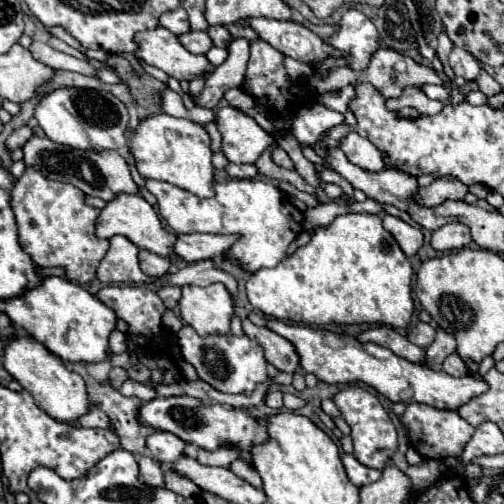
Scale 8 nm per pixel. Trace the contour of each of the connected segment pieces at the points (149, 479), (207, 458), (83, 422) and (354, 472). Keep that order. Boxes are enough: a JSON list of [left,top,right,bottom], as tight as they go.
[[138,456,164,486],[198,446,240,468],[76,406,108,428],[342,454,380,488]]

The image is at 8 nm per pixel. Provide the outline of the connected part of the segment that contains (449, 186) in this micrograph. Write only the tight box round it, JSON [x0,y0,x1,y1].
[418,176,468,206]

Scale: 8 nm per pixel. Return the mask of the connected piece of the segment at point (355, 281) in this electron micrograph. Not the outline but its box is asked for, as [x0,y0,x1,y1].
[246,214,412,328]

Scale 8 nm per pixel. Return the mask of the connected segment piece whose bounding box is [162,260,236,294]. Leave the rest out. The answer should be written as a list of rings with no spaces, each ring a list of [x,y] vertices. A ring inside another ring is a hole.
[[[202,260],[198,264],[190,264],[182,270],[178,270],[172,276],[162,276],[162,282],[166,286],[184,286],[184,284],[196,284],[196,286],[208,286],[212,282],[222,282],[230,294],[236,292],[236,280],[222,272],[212,260]]]

